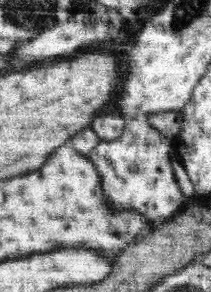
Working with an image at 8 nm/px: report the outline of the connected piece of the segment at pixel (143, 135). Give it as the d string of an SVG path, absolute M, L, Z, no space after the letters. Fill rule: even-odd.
M139 115L135 119L126 120L121 137L111 142L99 143L87 156L96 164L104 195L117 212L133 209L145 216L149 222L155 222L157 219L173 218L188 201L179 190L169 160L173 147L171 140L149 126L147 115Z

